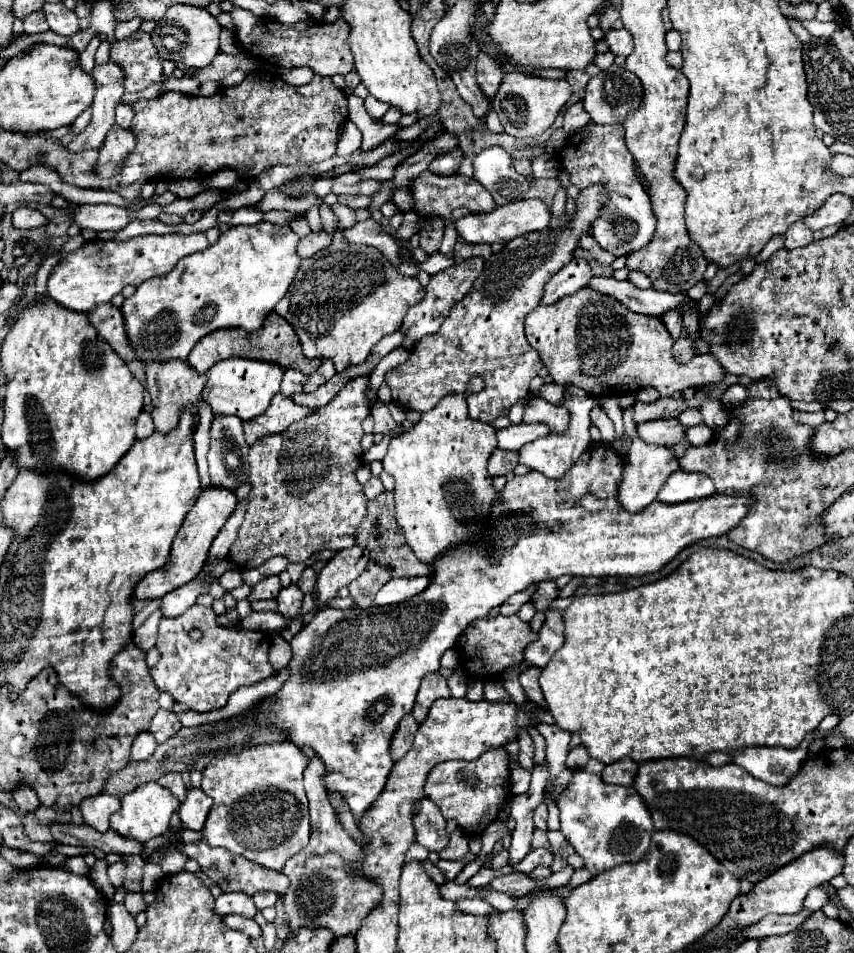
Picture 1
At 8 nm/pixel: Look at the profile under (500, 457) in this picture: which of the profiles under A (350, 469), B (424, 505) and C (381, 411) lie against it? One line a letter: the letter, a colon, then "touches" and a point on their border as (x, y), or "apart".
A: apart
B: touches (487, 462)
C: apart

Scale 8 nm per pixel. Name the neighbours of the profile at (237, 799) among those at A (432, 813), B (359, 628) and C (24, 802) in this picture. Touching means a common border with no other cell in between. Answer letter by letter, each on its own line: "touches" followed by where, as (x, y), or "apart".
A: apart
B: touches (293, 742)
C: apart

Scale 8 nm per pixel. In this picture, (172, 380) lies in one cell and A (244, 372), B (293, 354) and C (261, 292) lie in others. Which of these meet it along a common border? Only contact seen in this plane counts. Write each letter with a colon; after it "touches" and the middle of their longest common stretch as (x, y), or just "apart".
A: touches (205, 384)
B: touches (195, 368)
C: touches (166, 360)

